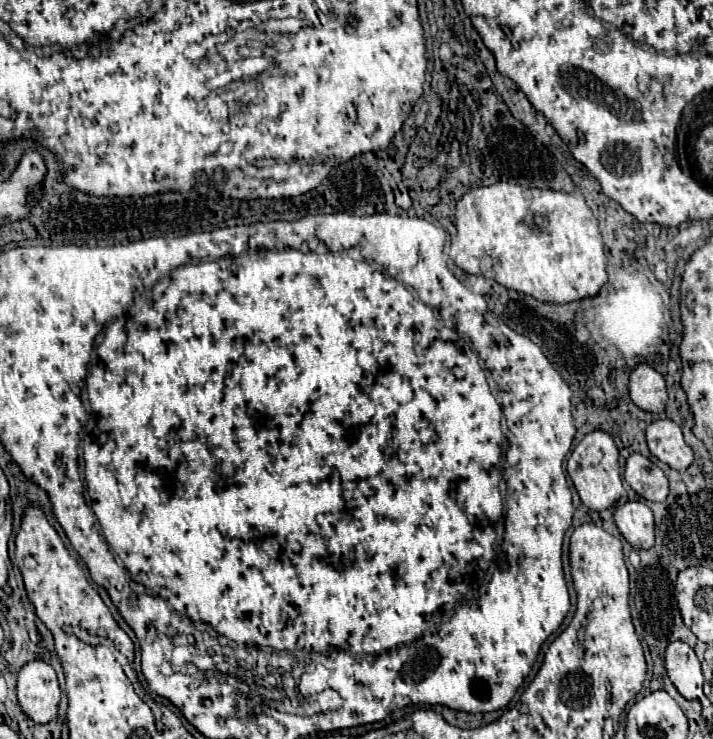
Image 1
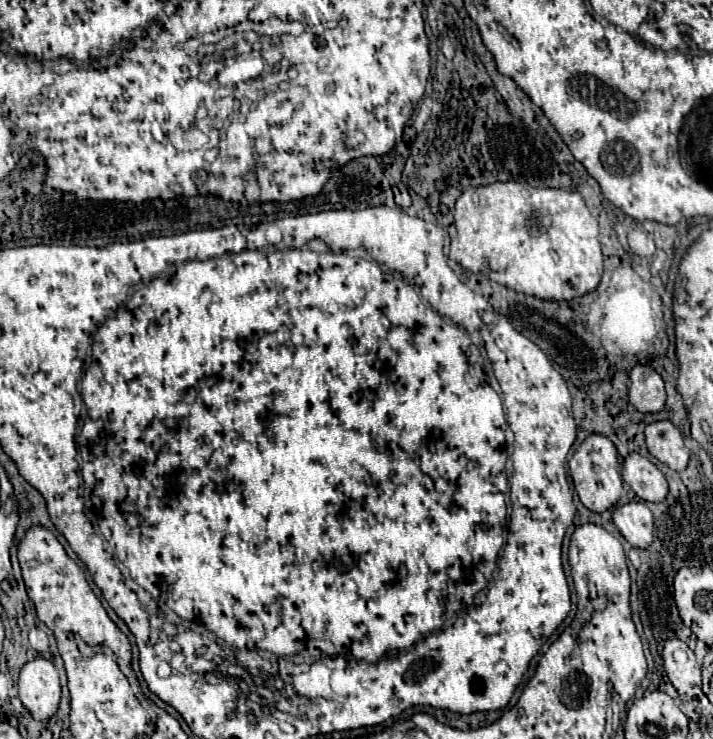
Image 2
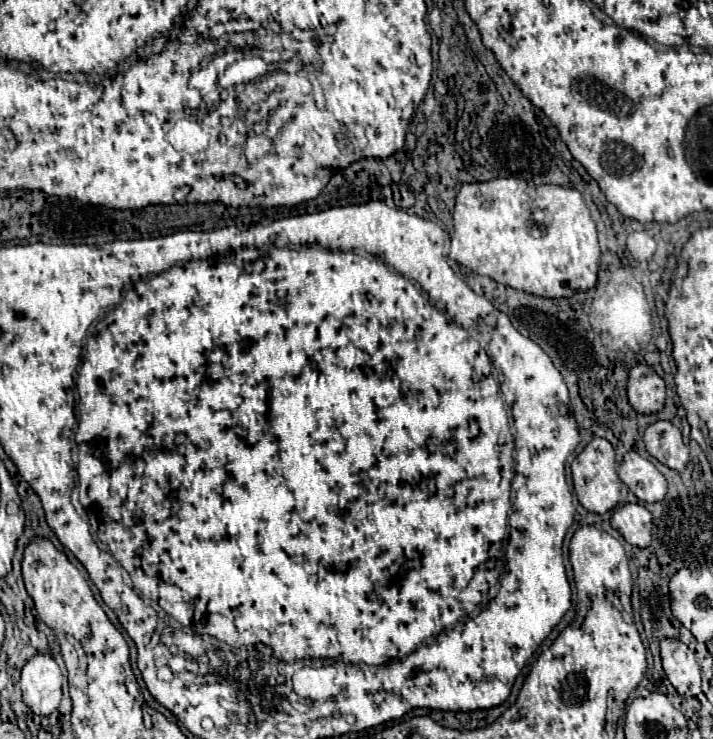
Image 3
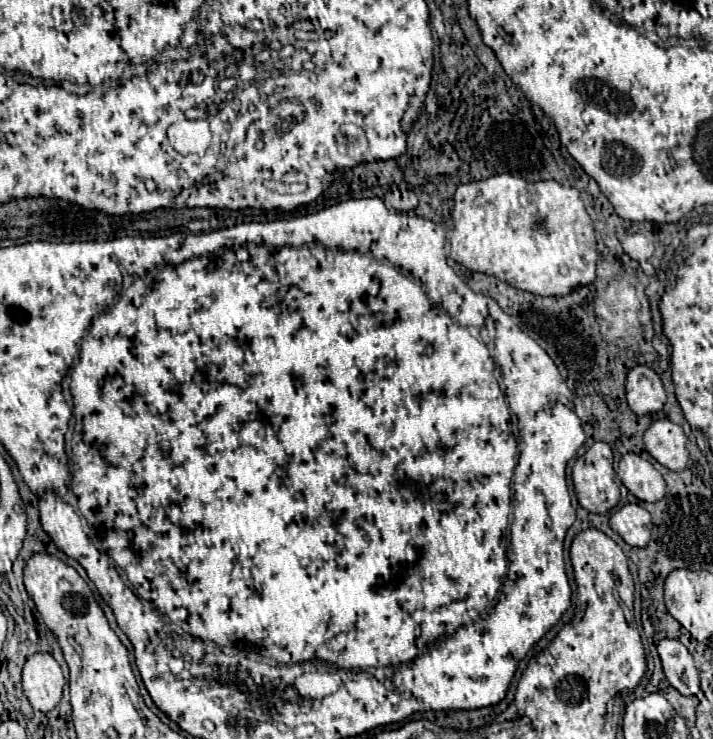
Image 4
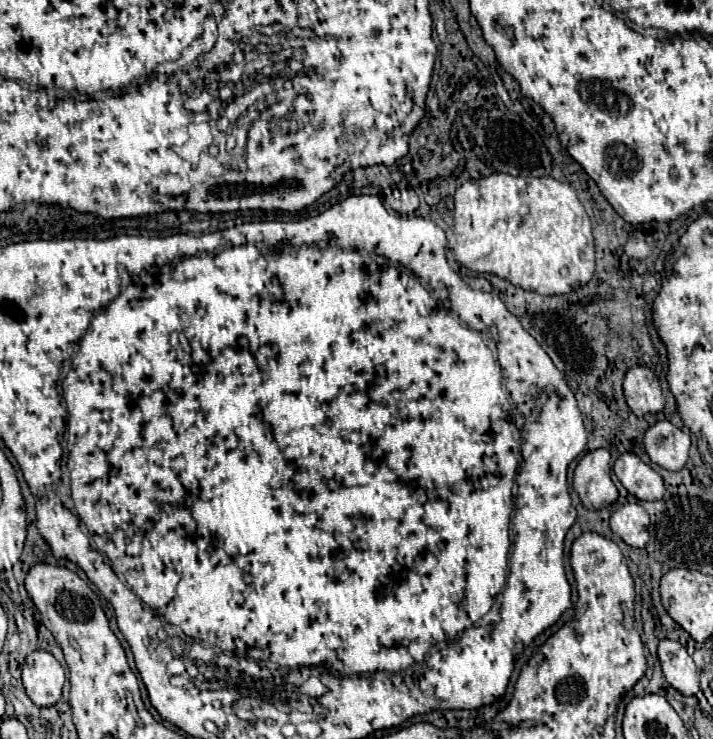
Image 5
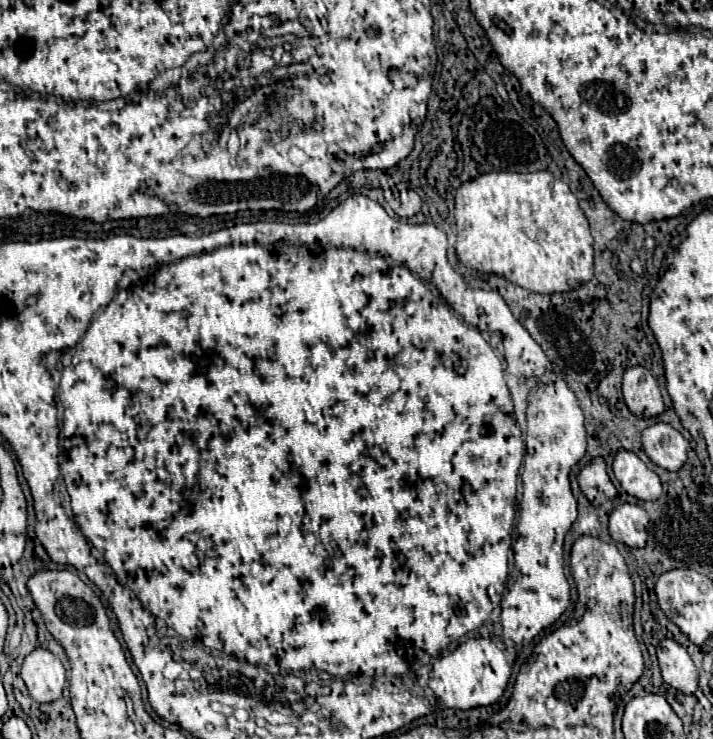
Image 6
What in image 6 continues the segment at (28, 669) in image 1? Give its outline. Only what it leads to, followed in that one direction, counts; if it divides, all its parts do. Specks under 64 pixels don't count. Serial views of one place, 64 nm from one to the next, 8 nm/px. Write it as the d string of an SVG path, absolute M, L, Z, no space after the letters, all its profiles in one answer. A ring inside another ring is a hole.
M36 648L22 664L22 678L36 702L54 702L62 696L66 670L58 656L44 648Z

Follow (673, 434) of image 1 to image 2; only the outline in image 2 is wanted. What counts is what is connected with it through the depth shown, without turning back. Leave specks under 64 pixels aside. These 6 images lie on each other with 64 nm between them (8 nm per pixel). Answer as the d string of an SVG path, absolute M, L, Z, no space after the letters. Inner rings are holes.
M658 420L646 426L646 446L654 458L676 472L682 472L688 466L690 452L684 446L680 430L668 420Z

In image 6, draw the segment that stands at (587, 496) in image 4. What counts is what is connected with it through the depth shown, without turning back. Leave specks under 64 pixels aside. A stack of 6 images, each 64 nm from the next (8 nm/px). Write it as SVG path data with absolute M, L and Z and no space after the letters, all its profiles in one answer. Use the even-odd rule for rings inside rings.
M602 458L592 460L582 472L580 472L580 488L588 496L588 500L594 506L600 506L604 500L612 500L616 496L616 488L608 478L606 464Z

